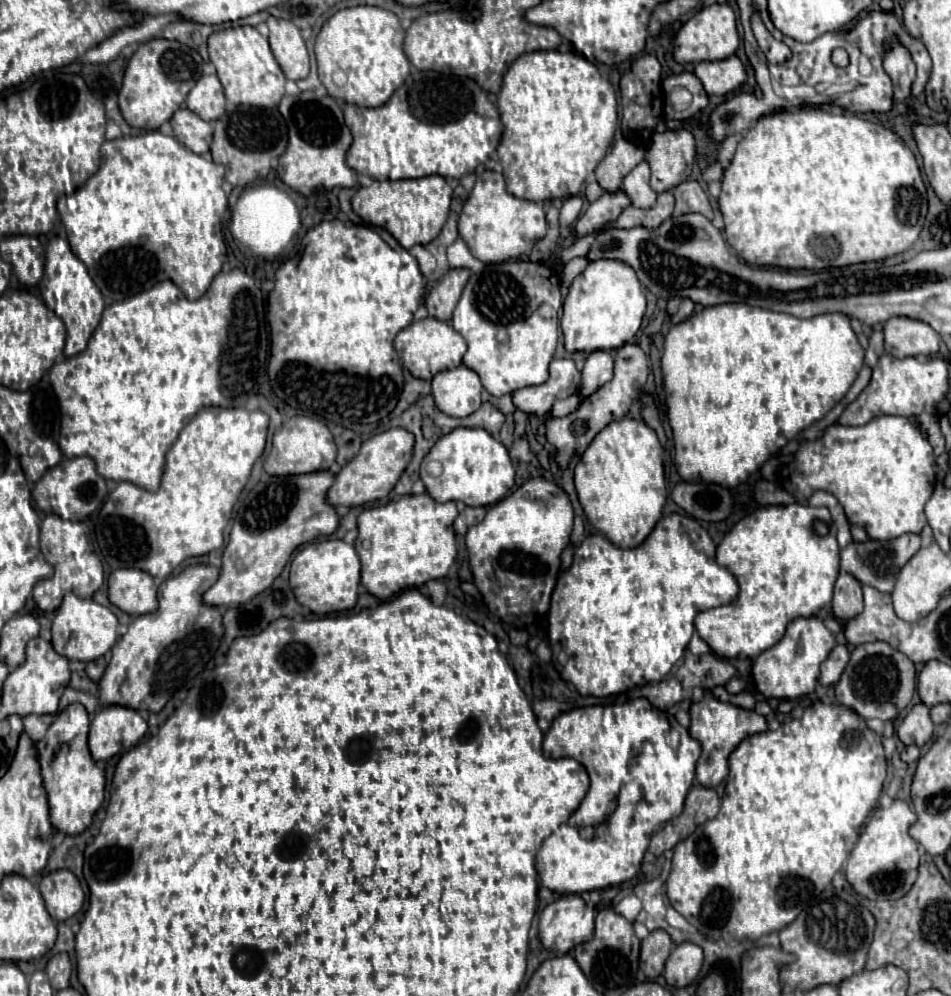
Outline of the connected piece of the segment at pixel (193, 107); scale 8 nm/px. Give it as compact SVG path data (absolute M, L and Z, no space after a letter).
M201 76L185 102L191 112L207 122L219 120L225 114L225 104L225 92L217 76Z

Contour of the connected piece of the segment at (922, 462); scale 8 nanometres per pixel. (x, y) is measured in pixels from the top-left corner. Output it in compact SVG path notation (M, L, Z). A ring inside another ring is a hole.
M877 416L865 426L839 426L833 424L825 430L821 440L807 442L803 440L795 458L795 468L791 472L791 494L797 502L807 502L813 492L825 490L831 492L841 506L845 508L845 514L851 524L861 526L867 530L871 540L893 540L901 534L919 534L927 518L923 514L925 502L931 498L935 488L935 456L933 448L923 438L919 428L915 428L909 418L903 416Z

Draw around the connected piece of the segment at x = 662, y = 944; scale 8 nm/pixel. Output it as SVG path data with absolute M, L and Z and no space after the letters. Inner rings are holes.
M655 930L641 942L641 970L647 978L663 974L665 962L671 954L671 944L673 942L665 930Z

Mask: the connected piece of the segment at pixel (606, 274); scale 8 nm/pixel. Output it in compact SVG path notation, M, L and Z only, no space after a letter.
M609 258L589 262L585 272L569 286L569 294L563 302L561 328L565 350L591 354L595 350L621 348L635 338L645 314L645 304L645 288L631 266Z

